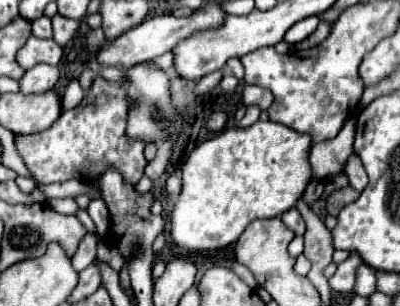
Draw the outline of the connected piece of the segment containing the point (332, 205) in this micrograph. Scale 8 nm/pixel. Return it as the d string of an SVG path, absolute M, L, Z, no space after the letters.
M343 187L343 189L333 191L327 197L327 211L329 211L329 215L339 215L339 211L343 209L343 205L353 203L357 197L359 197L359 193L355 189L351 189L351 187Z

